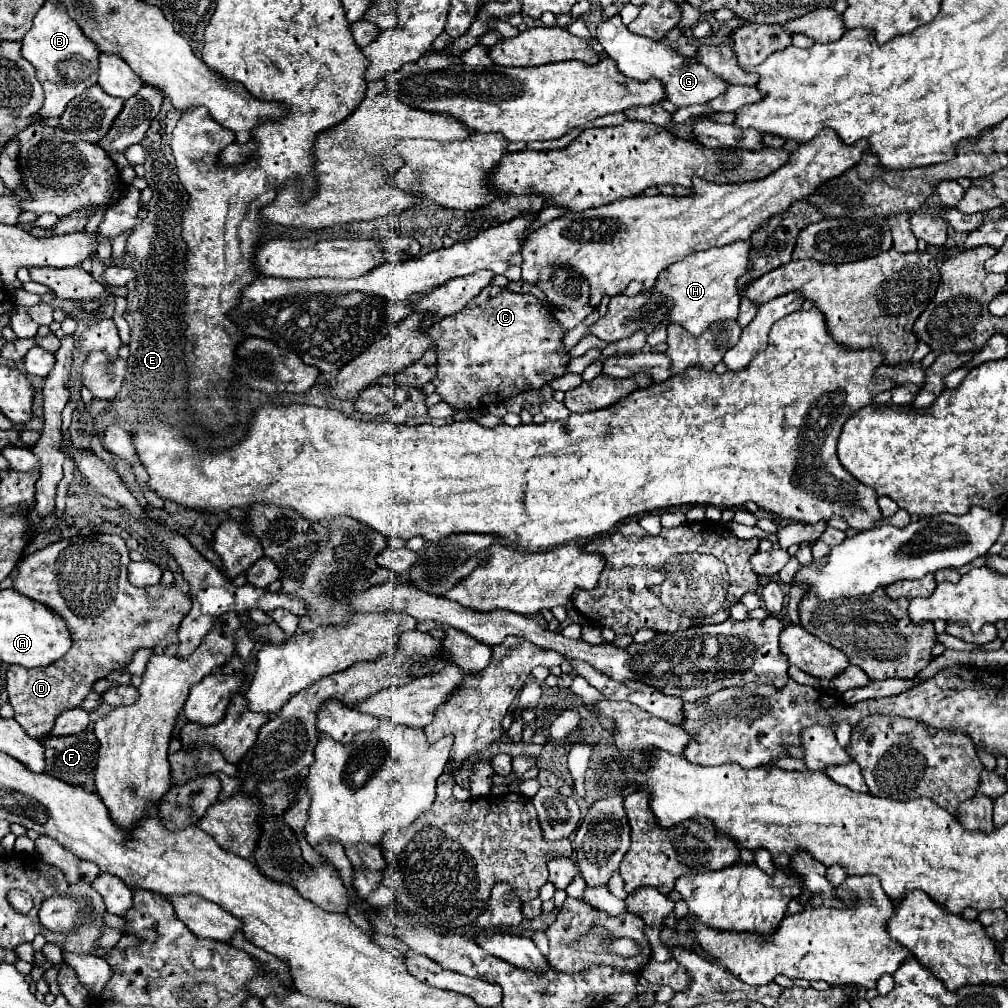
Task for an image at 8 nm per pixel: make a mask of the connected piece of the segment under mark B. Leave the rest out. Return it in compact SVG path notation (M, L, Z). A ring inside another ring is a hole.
M45 2L45 6L33 18L33 28L25 34L21 42L21 54L35 66L37 78L45 90L45 104L41 108L43 118L61 116L69 100L73 100L97 82L99 52L97 48L93 48L93 42L87 36L81 36L81 28L77 28L77 24L69 20L61 2Z

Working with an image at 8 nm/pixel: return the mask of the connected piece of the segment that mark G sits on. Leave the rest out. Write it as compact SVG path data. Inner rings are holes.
M615 14L611 20L599 24L597 40L603 46L605 54L617 62L617 68L627 78L633 78L633 80L657 78L657 80L661 80L667 90L667 98L677 108L689 106L689 104L707 104L709 100L725 94L725 88L729 86L729 84L725 84L725 80L721 80L721 76L709 72L709 68L705 68L699 60L679 54L673 46L669 46L665 42L649 40L649 38L629 32L627 26L621 22L619 14Z

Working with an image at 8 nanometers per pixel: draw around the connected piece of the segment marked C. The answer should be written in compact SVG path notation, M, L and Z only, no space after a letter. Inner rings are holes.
M487 286L475 300L471 300L461 312L453 314L453 316L445 316L443 320L435 322L431 328L429 328L429 336L433 336L435 344L437 344L437 378L433 380L435 388L437 388L437 394L443 396L443 400L453 408L453 410L473 410L473 408L481 408L481 406L487 406L487 404L497 404L497 402L503 402L515 394L521 394L521 392L527 392L527 390L537 390L545 384L549 384L553 378L559 378L567 372L567 364L571 360L569 352L563 348L563 336L565 336L565 330L563 326L555 320L555 310L553 310L553 304L549 302L541 302L529 294L513 294L509 292L507 288L499 288L499 286Z

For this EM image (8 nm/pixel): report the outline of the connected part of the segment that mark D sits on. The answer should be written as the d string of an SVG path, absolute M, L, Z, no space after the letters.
M117 534L63 538L59 542L45 546L43 550L37 550L35 554L27 556L21 562L13 588L61 614L73 636L71 650L51 666L23 668L13 664L7 670L7 692L9 692L9 702L15 708L15 720L31 738L37 740L47 738L61 712L77 708L91 692L97 680L107 678L115 670L123 670L133 660L133 654L139 648L155 648L155 646L167 648L171 644L177 644L177 630L185 614L191 610L191 600L175 586L167 586L167 588L161 584L147 588L131 586L127 580L129 562L131 562L129 548L125 540Z

